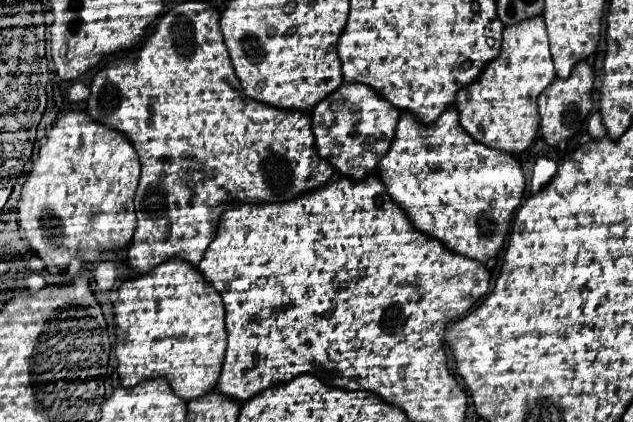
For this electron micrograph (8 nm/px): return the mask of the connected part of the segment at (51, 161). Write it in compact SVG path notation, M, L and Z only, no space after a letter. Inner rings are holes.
M71 111L65 115L65 119L57 119L55 125L47 127L47 137L43 139L43 145L39 149L39 155L33 163L33 169L31 173L27 175L25 179L25 185L21 189L21 199L19 199L19 209L17 209L17 219L19 219L19 227L21 227L21 233L23 237L29 241L31 245L31 251L37 253L45 263L47 267L57 267L57 269L65 269L69 265L69 261L73 257L81 257L83 263L91 263L91 261L99 261L99 255L101 251L119 251L123 247L129 245L131 237L133 237L133 231L137 227L137 219L135 219L135 209L133 209L133 197L135 197L135 189L137 189L137 183L139 183L139 159L137 159L137 153L135 149L131 147L131 143L127 141L127 137L123 137L121 133L101 125L101 123L95 123L85 111Z

